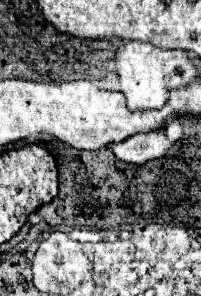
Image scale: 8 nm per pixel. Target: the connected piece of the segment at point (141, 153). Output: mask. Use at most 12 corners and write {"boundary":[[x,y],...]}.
{"boundary":[[163,130],[109,146],[119,160],[145,164],[183,148]]}

